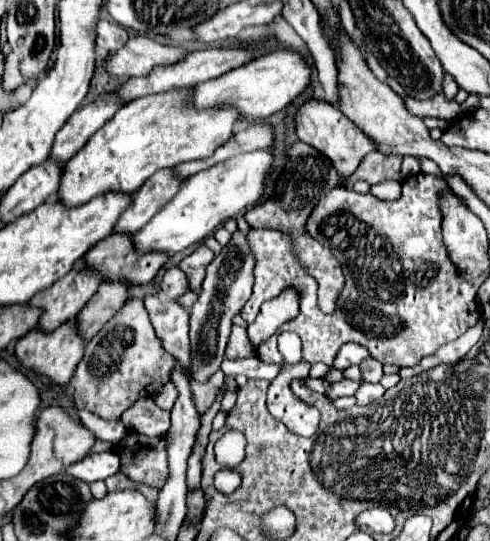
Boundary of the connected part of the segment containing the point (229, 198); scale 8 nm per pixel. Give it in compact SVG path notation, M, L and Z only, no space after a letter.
M255 150L243 156L215 164L215 168L203 170L181 182L179 192L139 230L133 234L133 246L137 252L165 252L177 254L191 244L197 244L211 236L219 224L227 218L237 218L245 210L253 208L263 198L265 176L271 170L271 150Z

